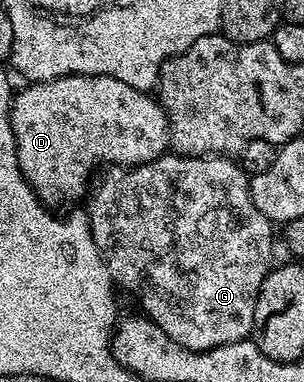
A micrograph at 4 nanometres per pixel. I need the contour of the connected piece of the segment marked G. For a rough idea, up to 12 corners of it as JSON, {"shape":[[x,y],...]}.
{"shape":[[229,156],[110,165],[87,217],[175,344],[253,333],[274,223]]}

